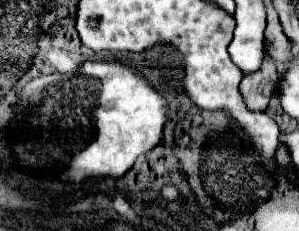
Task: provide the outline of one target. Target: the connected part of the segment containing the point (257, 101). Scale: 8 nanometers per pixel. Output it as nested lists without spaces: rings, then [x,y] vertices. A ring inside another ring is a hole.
[[[264,52],[264,60],[262,60],[262,66],[252,72],[252,74],[246,74],[242,78],[242,96],[244,96],[244,102],[248,106],[248,110],[258,110],[258,112],[264,112],[268,102],[270,102],[270,96],[274,94],[276,86],[278,86],[278,70],[276,70],[276,64],[270,60],[270,56]]]

